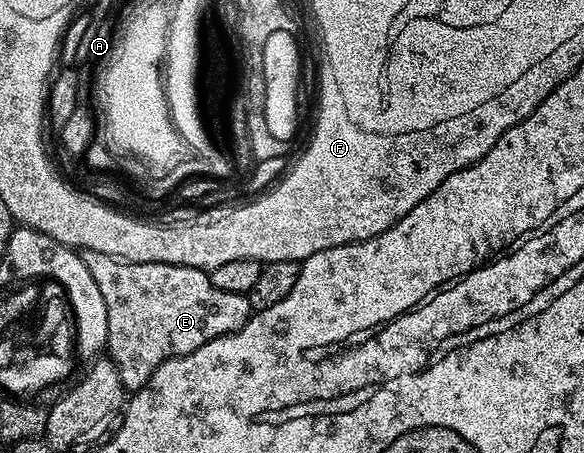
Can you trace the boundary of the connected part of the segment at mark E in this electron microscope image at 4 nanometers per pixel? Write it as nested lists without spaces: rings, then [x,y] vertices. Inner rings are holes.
[[[83,250],[81,255],[84,264],[88,264],[88,272],[92,272],[92,277],[96,279],[100,293],[104,295],[104,305],[108,307],[106,350],[110,361],[120,372],[120,380],[127,391],[137,392],[144,384],[148,384],[152,372],[156,372],[156,368],[160,368],[160,364],[167,358],[179,358],[191,354],[196,352],[196,348],[220,336],[235,334],[250,319],[252,311],[249,297],[216,288],[207,271],[159,262],[127,262],[108,256],[104,252],[91,250]],[[146,328],[160,328],[160,342],[158,340],[144,342],[142,336]]]

